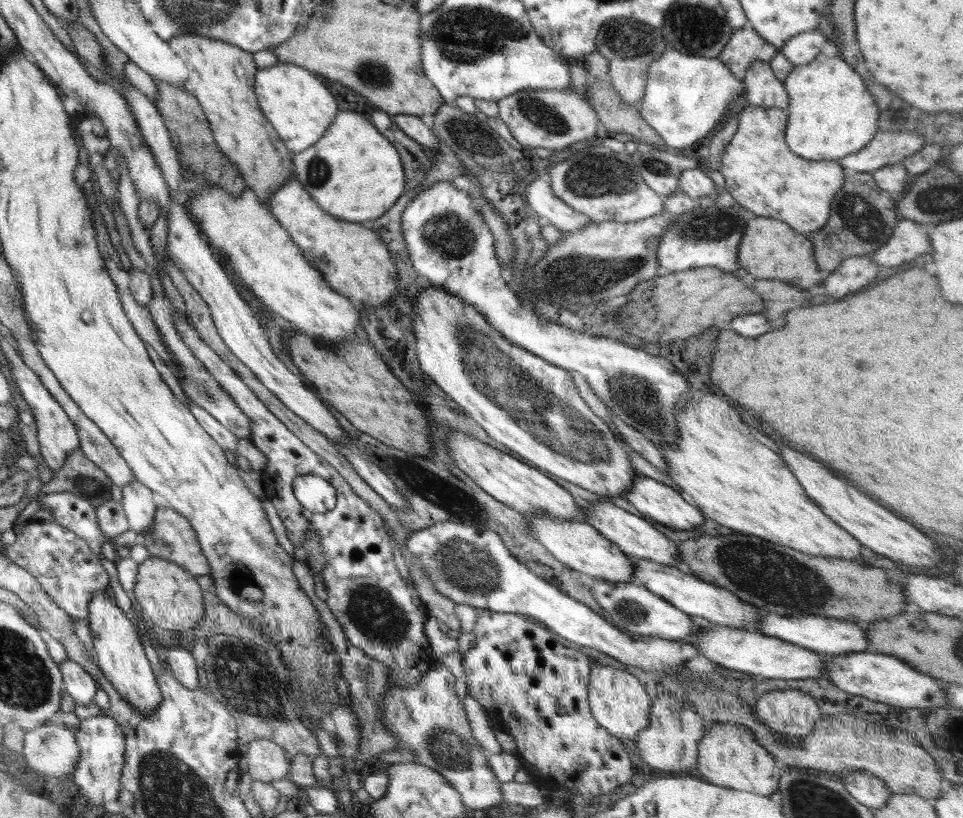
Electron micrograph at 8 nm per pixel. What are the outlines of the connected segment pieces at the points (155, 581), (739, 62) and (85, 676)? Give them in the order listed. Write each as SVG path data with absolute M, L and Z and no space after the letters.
M148 557L138 567L135 587L135 598L140 604L142 617L168 630L188 630L204 614L202 589L197 576L188 573L182 566L159 557Z
M747 25L734 30L717 57L730 68L734 77L743 81L746 70L754 66L754 62L764 61L769 64L778 51L778 48Z
M64 660L59 664L62 678L65 679L66 692L78 704L90 704L99 689L93 678L73 660Z

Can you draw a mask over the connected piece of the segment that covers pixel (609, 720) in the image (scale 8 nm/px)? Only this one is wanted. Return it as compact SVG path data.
M592 664L591 673L589 675L590 678L587 695L594 720L596 720L602 728L605 728L610 734L612 734L612 736L615 736L616 738L629 738L630 740L636 740L638 733L649 725L651 698L645 691L645 686L643 686L636 677L627 671L610 666Z

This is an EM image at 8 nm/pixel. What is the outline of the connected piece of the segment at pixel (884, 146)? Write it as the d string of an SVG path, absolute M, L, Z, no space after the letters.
M878 131L862 150L839 158L837 163L847 172L872 172L898 163L928 144L914 132Z

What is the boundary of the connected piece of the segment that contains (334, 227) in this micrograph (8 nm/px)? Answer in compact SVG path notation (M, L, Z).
M294 175L273 192L268 208L276 220L288 231L291 239L300 247L304 258L322 273L325 281L335 291L347 296L354 303L363 302L368 306L383 306L395 300L395 296L399 293L396 265L390 258L388 247L373 230L370 230L367 223L348 222L324 212L310 197L310 194L302 188Z

